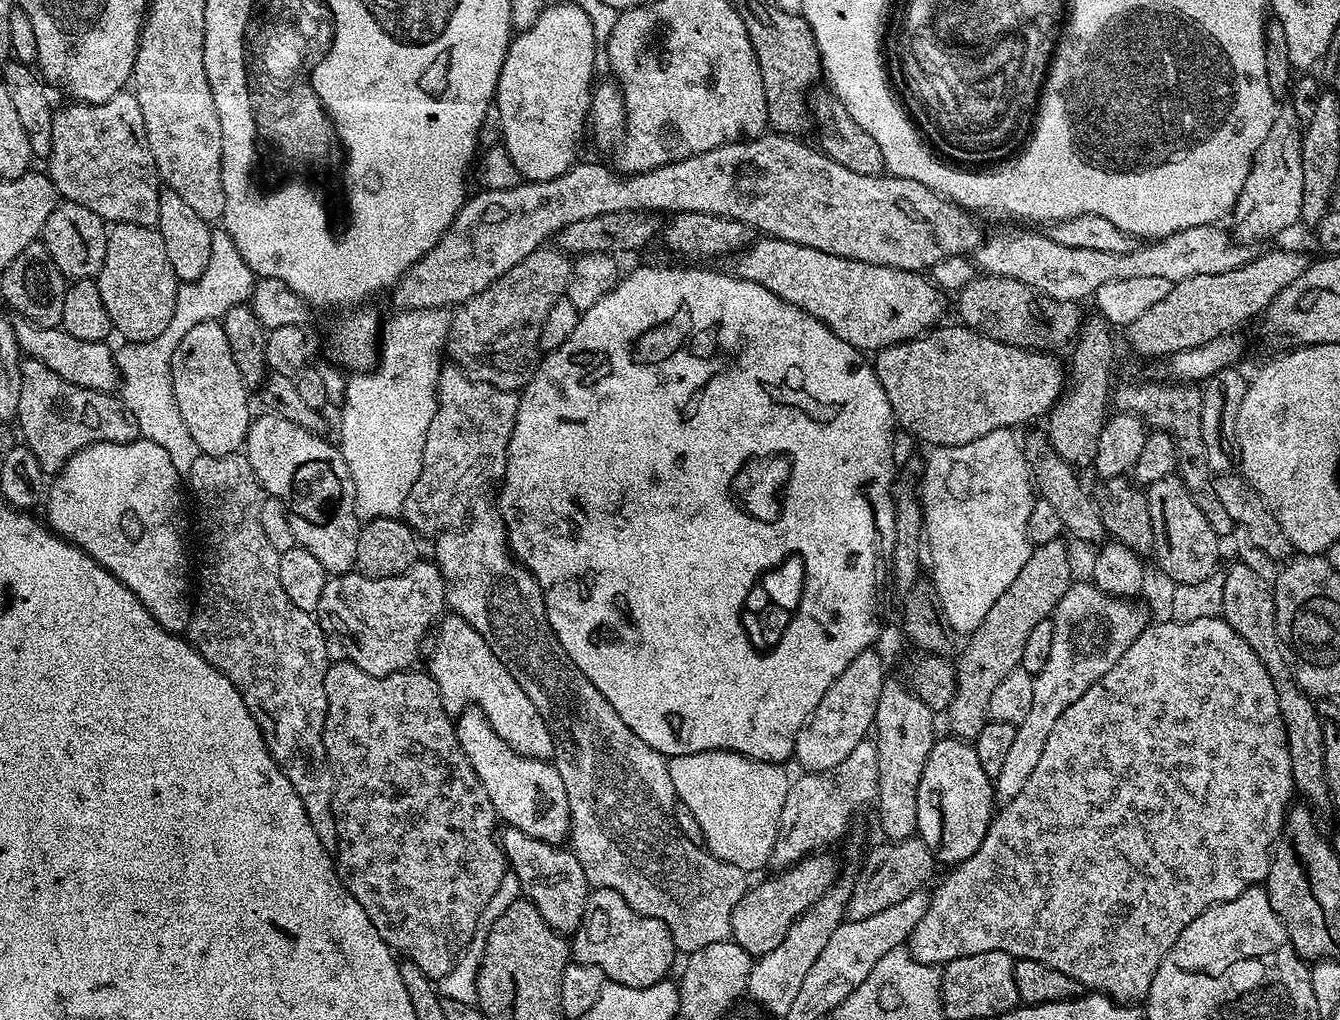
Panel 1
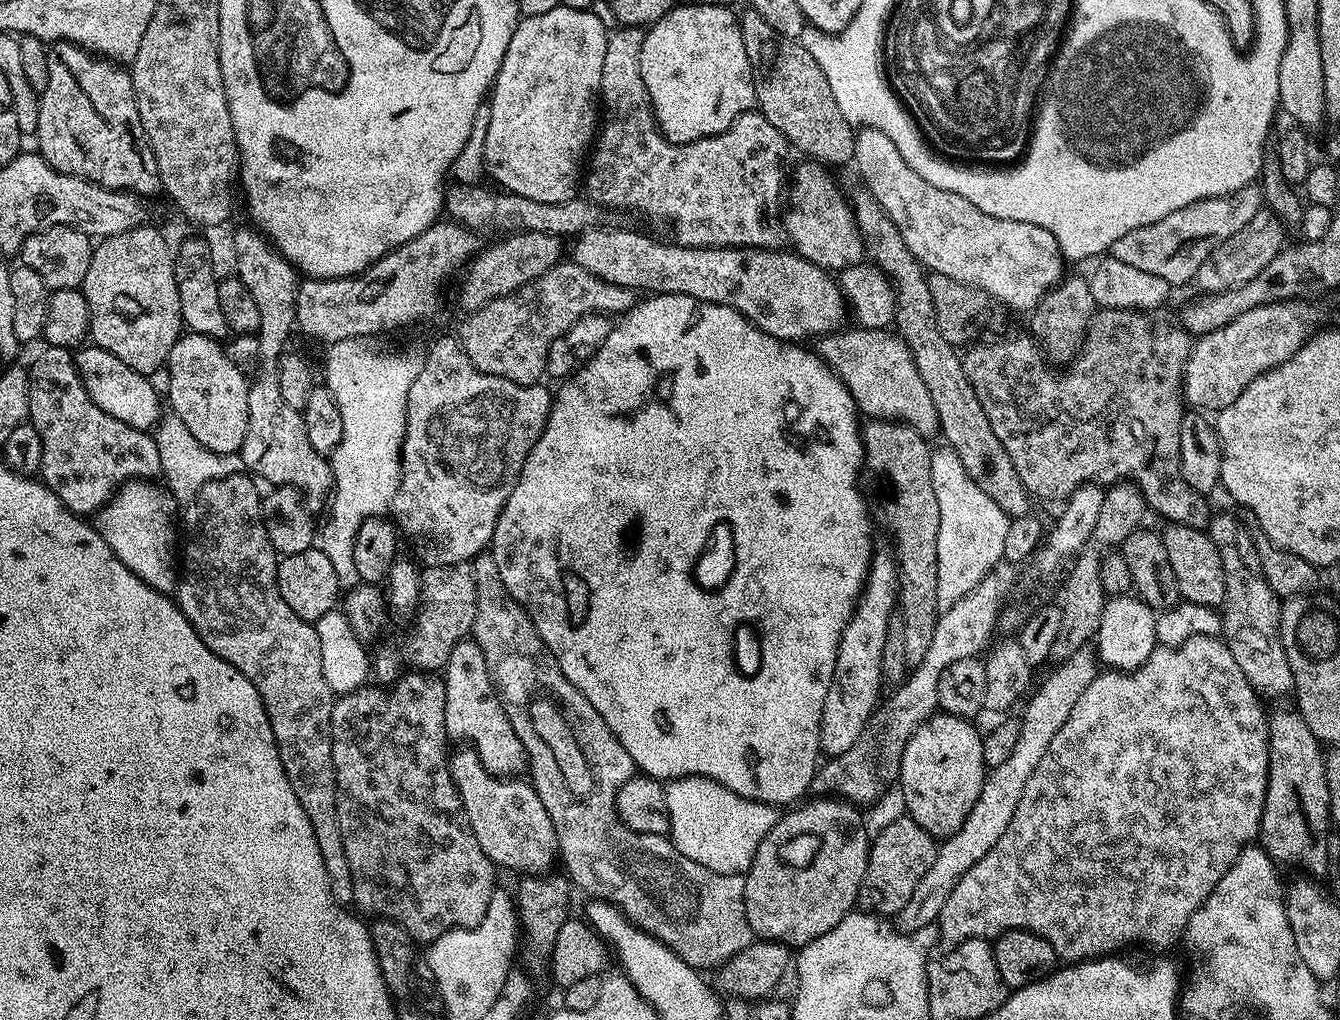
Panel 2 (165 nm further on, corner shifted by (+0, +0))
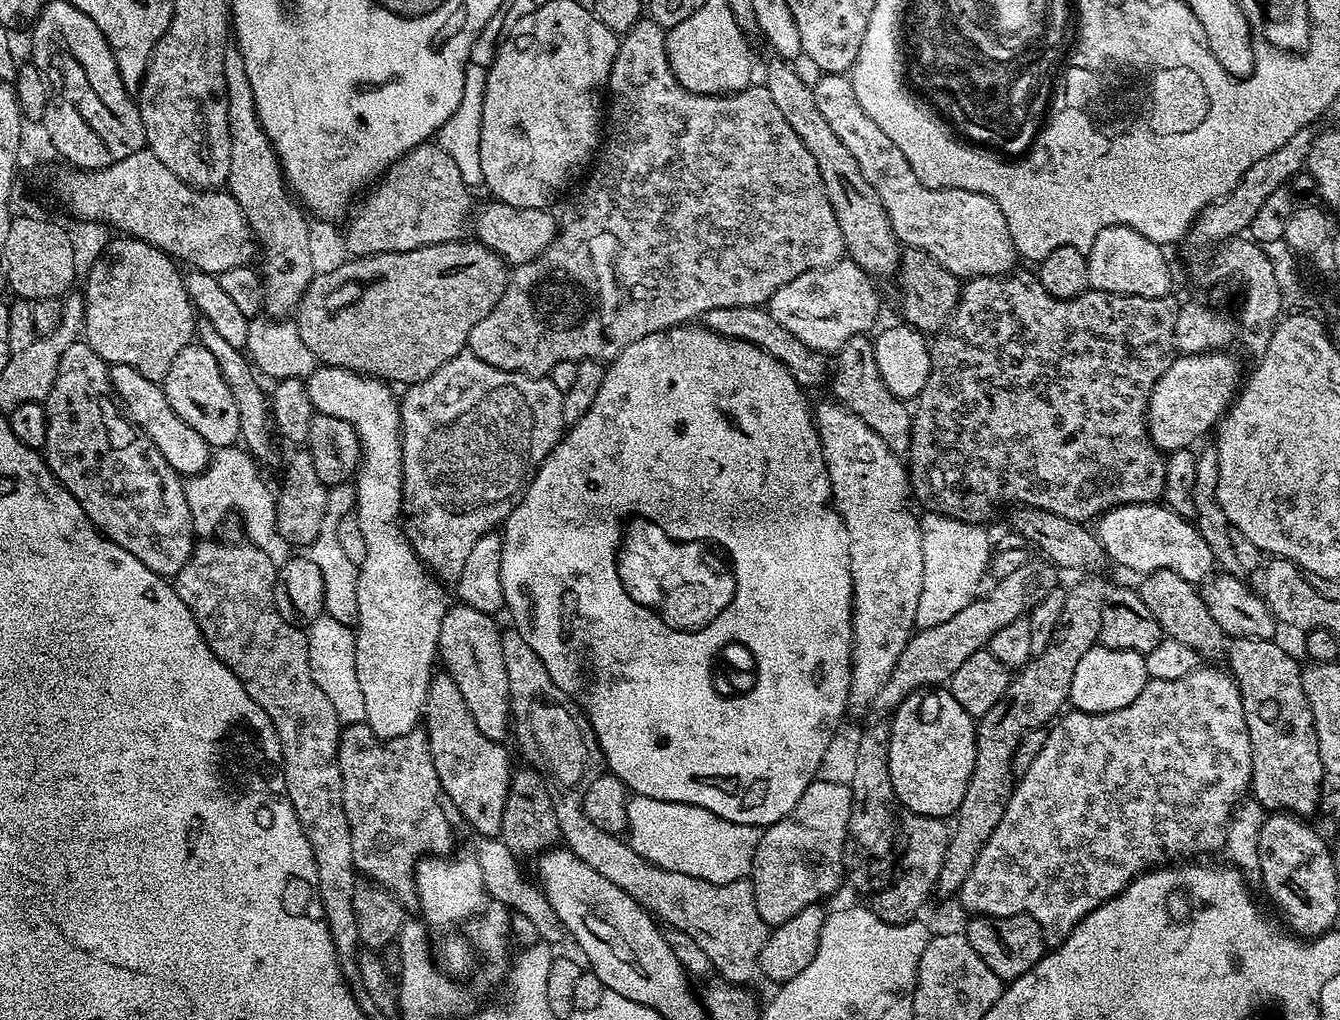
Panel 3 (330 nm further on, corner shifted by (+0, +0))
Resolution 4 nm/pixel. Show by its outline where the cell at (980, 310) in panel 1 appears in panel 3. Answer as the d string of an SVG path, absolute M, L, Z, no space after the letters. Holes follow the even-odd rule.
M905 247L900 254L900 308L911 327L925 334L944 331L960 301L961 277L946 270L930 254Z

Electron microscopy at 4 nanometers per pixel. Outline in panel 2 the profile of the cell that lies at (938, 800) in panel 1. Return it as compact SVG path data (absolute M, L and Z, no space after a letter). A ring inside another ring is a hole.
M933 714L928 720L918 725L913 736L905 743L904 750L898 757L900 763L900 792L904 795L907 815L911 816L922 830L931 836L943 838L953 836L966 822L970 810L974 810L974 802L978 802L978 794L982 794L986 765L982 746L984 738L981 729L976 729L971 719L947 714Z

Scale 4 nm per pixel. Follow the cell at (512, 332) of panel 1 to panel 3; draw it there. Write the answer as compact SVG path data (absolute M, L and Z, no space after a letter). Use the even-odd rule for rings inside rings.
M642 18L628 31L623 39L620 40L620 45L616 51L616 57L612 63L612 69L608 75L606 85L607 95L608 92L612 95L612 133L610 133L609 136L607 133L606 139L603 141L602 151L599 153L598 159L591 169L591 172L593 171L592 177L590 177L591 172L587 177L587 180L589 179L588 185L581 190L580 197L578 197L564 213L559 213L556 240L542 254L538 254L538 258L534 258L525 264L515 265L515 267L511 269L506 290L502 294L502 298L498 298L494 310L490 310L490 314L486 314L486 318L482 318L482 322L478 322L478 326L474 326L474 330L470 330L467 351L473 352L478 358L482 358L482 362L486 362L498 370L523 372L525 376L535 376L537 378L547 377L549 373L551 373L552 367L558 362L566 362L567 360L575 360L577 362L581 360L611 362L616 359L619 352L626 350L626 346L630 346L635 340L641 340L655 332L662 332L665 328L687 325L689 322L695 321L692 320L695 316L696 319L703 317L706 310L718 310L718 306L767 305L768 299L772 297L779 288L786 286L786 282L794 282L794 278L798 278L798 274L806 274L815 268L825 268L831 264L837 264L845 255L842 230L838 226L838 218L834 218L834 206L830 206L830 198L826 198L826 186L822 186L822 174L818 174L818 162L814 162L813 156L810 155L810 150L806 150L805 144L802 143L802 138L798 138L798 134L794 134L794 130L788 125L786 118L782 118L782 113L778 110L774 98L770 98L768 89L763 86L749 86L742 89L741 92L726 92L722 96L694 94L690 90L686 90L678 82L678 78L674 78L674 70L670 70L670 62L666 54L666 46L664 45L665 35L665 29L659 28L651 18Z

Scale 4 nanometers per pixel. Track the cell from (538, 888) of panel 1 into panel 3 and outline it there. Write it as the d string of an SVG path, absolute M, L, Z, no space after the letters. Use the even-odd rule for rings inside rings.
M443 670L437 671L430 682L424 716L426 724L428 720L426 735L434 758L434 770L438 770L447 803L452 803L464 815L465 822L476 831L474 833L481 837L499 837L502 810L506 806L514 771L514 764L508 761L508 752L503 748L505 745L486 738L486 734L478 730L478 722L474 722L470 710L466 710L458 682Z

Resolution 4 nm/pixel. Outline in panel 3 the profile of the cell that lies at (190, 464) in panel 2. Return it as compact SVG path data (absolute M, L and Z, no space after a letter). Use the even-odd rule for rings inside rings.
M243 447L217 448L206 470L184 480L186 506L190 506L192 525L200 538L215 537L228 512L237 512L244 519L247 539L261 548L270 562L279 566L290 558L290 545L282 538L282 534L278 534L276 497L273 489L268 489L267 482L260 477L259 471L261 469L256 461Z

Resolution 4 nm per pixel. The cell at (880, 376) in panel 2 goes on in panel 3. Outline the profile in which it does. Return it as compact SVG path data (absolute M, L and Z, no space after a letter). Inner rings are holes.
M718 306L718 310L706 310L702 317L703 327L708 328L714 334L725 336L725 338L734 338L735 340L745 340L770 354L805 389L811 390L815 384L825 383L826 377L830 372L830 364L826 361L825 353L815 352L806 342L800 342L782 326L778 326L774 314L770 314L767 307L764 306Z

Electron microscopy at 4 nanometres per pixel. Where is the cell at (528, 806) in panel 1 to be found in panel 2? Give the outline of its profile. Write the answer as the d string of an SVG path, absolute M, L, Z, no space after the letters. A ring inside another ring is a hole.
M465 638L450 650L450 658L442 669L442 679L446 690L446 730L453 741L471 746L478 754L482 766L492 776L516 778L520 771L528 768L528 755L506 718L504 701L500 698L492 678L488 674L482 650L471 638Z

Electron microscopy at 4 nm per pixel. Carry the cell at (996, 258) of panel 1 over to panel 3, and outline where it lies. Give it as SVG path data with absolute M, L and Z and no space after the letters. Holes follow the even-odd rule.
M824 74L819 78L820 81L812 84L814 102L818 102L818 110L822 110L822 115L826 122L830 122L834 134L842 138L846 150L854 154L854 162L858 162L862 174L866 174L866 182L870 182L870 186L878 190L878 198L882 198L882 206L886 206L886 214L901 245L930 254L943 268L961 278L1004 276L1017 267L1018 253L1010 238L1006 218L989 196L957 188L928 188L922 182L918 182L918 174L910 170L910 162L906 162L902 150L898 150L898 146L894 146L894 142L890 142L885 132L871 120L870 114L866 114L866 110L858 106L851 79L844 74Z

